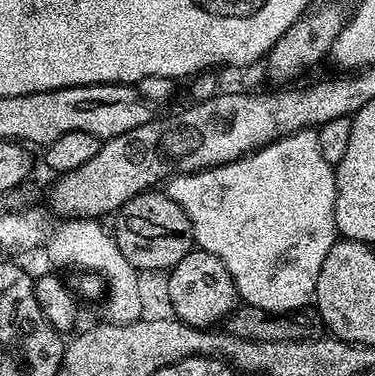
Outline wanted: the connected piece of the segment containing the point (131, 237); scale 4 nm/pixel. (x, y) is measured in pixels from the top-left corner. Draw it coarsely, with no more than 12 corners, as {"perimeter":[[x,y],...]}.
{"perimeter":[[155,188],[113,231],[139,272],[170,271],[195,246],[181,204]]}

